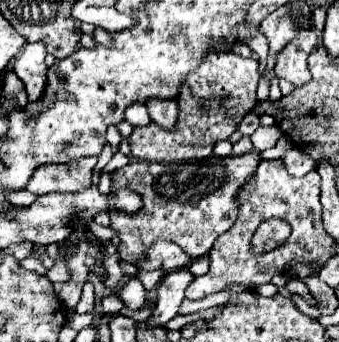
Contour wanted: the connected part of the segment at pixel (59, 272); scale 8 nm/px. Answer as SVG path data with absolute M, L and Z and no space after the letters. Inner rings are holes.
M55 261L55 265L47 271L47 277L49 277L49 281L51 283L57 283L57 281L69 281L69 277L71 277L71 273L69 273L69 269L67 269L67 265L65 265L65 261Z

